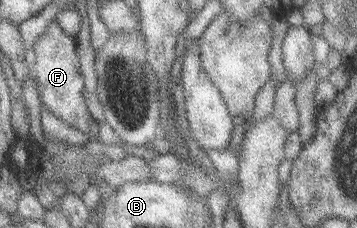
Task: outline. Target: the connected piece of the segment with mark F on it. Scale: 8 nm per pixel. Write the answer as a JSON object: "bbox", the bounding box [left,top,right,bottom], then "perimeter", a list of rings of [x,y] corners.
{"bbox":[32,19,98,142],"perimeter":[[[54,19],[49,21],[32,46],[35,56],[33,76],[39,90],[39,101],[47,111],[71,129],[85,135],[87,141],[93,142],[97,141],[98,124],[88,113],[81,96],[83,80],[79,74],[79,62],[75,54],[76,41],[73,38],[74,36],[65,35]]]}

